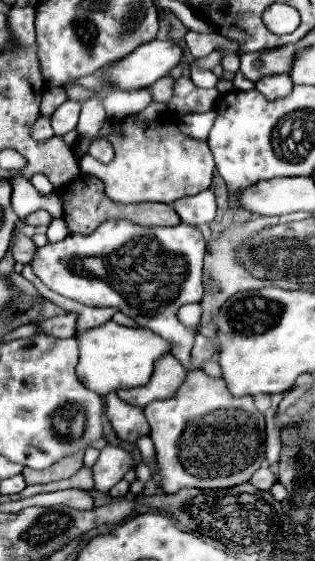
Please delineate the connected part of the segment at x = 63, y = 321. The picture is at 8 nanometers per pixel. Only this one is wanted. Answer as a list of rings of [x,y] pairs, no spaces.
[[[76,314],[46,318],[36,324],[44,334],[54,338],[72,338],[76,334]]]

